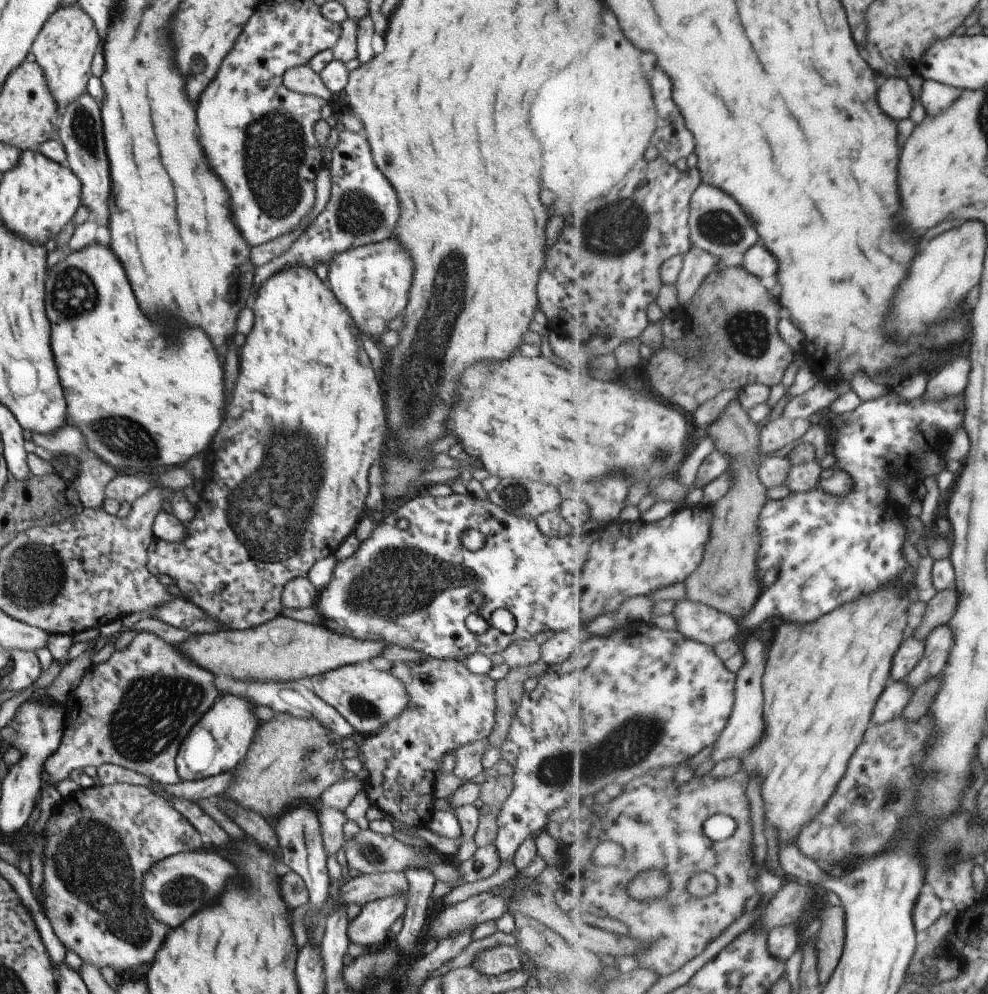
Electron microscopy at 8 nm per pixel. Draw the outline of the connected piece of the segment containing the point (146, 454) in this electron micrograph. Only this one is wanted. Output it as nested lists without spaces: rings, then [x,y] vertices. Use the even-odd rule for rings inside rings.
[[[91,244],[64,255],[46,272],[43,294],[51,332],[49,347],[67,402],[65,420],[67,425],[83,432],[87,450],[99,456],[100,462],[105,460],[115,470],[179,466],[211,442],[225,406],[223,368],[217,354],[207,336],[195,328],[181,330],[173,340],[167,340],[161,334],[161,326],[139,312],[125,272],[109,248]]]

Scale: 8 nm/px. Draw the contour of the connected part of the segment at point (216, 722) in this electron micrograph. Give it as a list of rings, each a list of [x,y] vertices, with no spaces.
[[[231,694],[221,696],[205,716],[189,730],[177,750],[174,766],[180,781],[195,781],[209,778],[219,772],[231,770],[245,756],[257,730],[257,718],[253,714],[253,704],[245,698]]]

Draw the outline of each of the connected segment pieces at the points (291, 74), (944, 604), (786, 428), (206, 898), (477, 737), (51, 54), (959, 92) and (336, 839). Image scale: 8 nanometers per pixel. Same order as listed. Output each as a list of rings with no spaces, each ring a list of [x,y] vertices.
[[[308,65],[291,66],[283,72],[281,82],[287,90],[294,93],[311,94],[328,101],[333,94],[323,86],[321,78]]]
[[[957,588],[939,592],[927,604],[925,613],[921,618],[921,624],[916,628],[912,637],[919,638],[919,640],[927,640],[935,628],[945,626],[951,621],[951,618],[955,616],[955,612],[957,612],[957,606],[959,606],[959,592],[957,592]]]
[[[783,413],[777,420],[763,426],[760,435],[760,452],[771,454],[777,450],[783,450],[787,444],[793,446],[794,442],[799,441],[799,438],[803,438],[807,434],[809,426],[811,426],[809,418],[791,420]]]
[[[213,852],[180,853],[153,864],[152,868],[145,872],[141,897],[145,908],[153,914],[157,922],[175,928],[193,912],[197,912],[201,906],[215,900],[227,878],[235,878],[235,876],[237,876],[235,868]]]
[[[426,655],[425,658],[419,662],[419,664],[415,664],[415,662],[392,663],[388,672],[391,672],[393,676],[397,676],[397,678],[403,682],[403,686],[405,686],[405,690],[407,690],[407,693],[409,694],[409,704],[403,708],[401,716],[397,716],[395,720],[389,720],[389,724],[381,726],[381,728],[377,730],[377,733],[369,734],[366,738],[356,737],[357,758],[359,758],[359,762],[363,764],[363,768],[365,768],[365,770],[367,770],[369,773],[369,776],[363,782],[363,791],[367,796],[368,805],[375,806],[383,813],[393,817],[394,820],[401,822],[401,824],[417,829],[426,824],[426,820],[429,819],[429,816],[431,816],[431,812],[433,810],[431,807],[434,800],[433,786],[435,783],[435,778],[439,774],[439,762],[441,762],[441,756],[443,756],[445,753],[450,754],[453,750],[455,750],[455,748],[460,748],[463,746],[463,744],[488,739],[488,735],[491,733],[494,726],[493,708],[495,708],[495,702],[493,700],[493,692],[496,682],[493,682],[493,680],[487,676],[487,673],[483,675],[472,674],[469,672],[469,670],[467,670],[461,661],[435,659],[432,657],[428,658]]]
[[[77,4],[58,7],[37,32],[30,52],[35,57],[35,64],[43,72],[45,88],[49,88],[49,96],[55,100],[57,108],[67,108],[77,96],[85,92],[91,77],[90,65],[93,54],[97,51],[97,30],[89,16],[82,12]]]
[[[925,79],[921,87],[920,99],[926,111],[926,116],[937,116],[947,112],[963,98],[964,90],[941,82]]]
[[[317,807],[321,844],[325,848],[325,856],[334,856],[343,842],[342,826],[347,818],[341,810],[335,808]]]

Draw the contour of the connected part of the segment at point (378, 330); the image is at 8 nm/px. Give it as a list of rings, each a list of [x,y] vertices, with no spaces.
[[[391,236],[375,244],[349,248],[347,252],[333,256],[327,268],[329,291],[349,314],[356,330],[371,338],[383,354],[377,336],[387,330],[387,322],[395,318],[407,304],[407,292],[413,276],[413,262],[409,260],[409,254]]]

